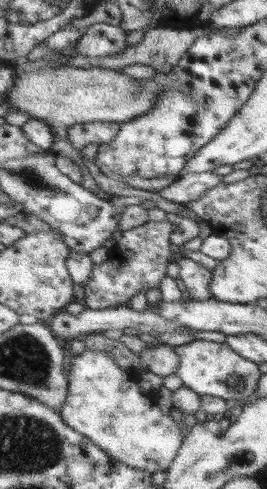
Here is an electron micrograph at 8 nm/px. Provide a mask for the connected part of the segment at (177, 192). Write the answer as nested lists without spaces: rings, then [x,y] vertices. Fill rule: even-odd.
[[[212,172],[190,173],[181,176],[178,182],[166,190],[157,192],[163,198],[186,205],[193,200],[201,199],[208,190],[223,183],[224,176]]]

